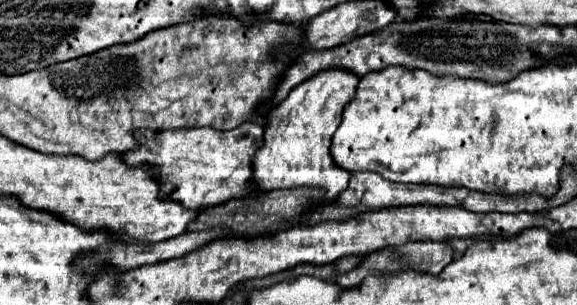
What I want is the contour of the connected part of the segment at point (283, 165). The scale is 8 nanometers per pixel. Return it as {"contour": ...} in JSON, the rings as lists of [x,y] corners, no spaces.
{"contour":[[[330,68],[304,80],[268,114],[264,144],[252,158],[254,186],[258,190],[316,186],[324,190],[322,202],[332,202],[348,188],[350,172],[336,166],[330,154],[330,144],[336,128],[342,122],[342,110],[356,96],[360,76],[346,68]]]}

